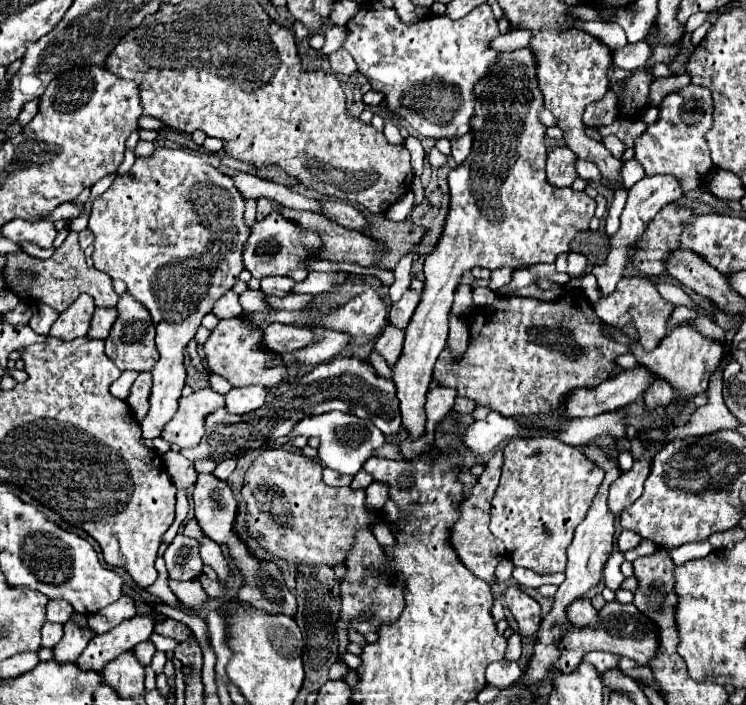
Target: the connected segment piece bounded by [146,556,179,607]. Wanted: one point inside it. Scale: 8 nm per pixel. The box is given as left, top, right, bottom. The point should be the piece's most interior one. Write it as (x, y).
(160, 590)

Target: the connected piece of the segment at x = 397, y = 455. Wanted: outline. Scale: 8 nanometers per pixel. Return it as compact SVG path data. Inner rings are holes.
M385 443L380 449L378 449L375 456L390 460L405 460L399 451L399 446L389 443Z

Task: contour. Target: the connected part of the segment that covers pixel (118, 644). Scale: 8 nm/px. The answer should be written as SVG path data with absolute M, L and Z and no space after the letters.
M133 616L105 634L95 634L81 656L75 660L75 664L81 670L95 670L101 674L107 662L137 646L139 642L149 640L149 636L153 634L153 626L153 616Z

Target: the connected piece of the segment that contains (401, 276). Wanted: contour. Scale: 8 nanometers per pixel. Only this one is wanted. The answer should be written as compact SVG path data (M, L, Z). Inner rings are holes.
M419 243L399 261L395 268L395 282L389 288L389 298L393 302L397 302L403 296L403 292L409 288L409 284L411 284L411 268L418 245Z

